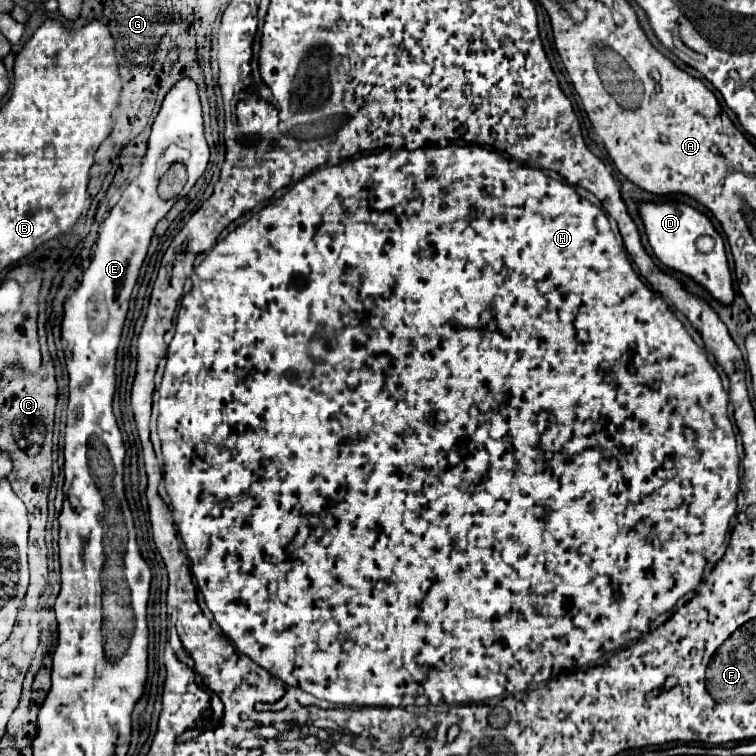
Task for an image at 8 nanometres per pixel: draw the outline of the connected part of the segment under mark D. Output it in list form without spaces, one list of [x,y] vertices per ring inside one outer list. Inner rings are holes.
[[[662,197],[660,201],[642,201],[638,203],[638,213],[640,219],[646,227],[646,235],[650,241],[650,247],[654,251],[654,255],[668,267],[692,277],[696,283],[704,285],[712,297],[716,297],[718,301],[730,305],[734,299],[734,291],[732,291],[732,277],[730,277],[730,269],[728,269],[728,259],[726,259],[726,251],[724,251],[724,243],[722,237],[716,233],[712,221],[698,209],[686,205],[684,201],[672,199],[672,197]],[[700,235],[710,235],[714,237],[716,245],[712,249],[712,253],[702,255],[696,251],[696,239]]]

